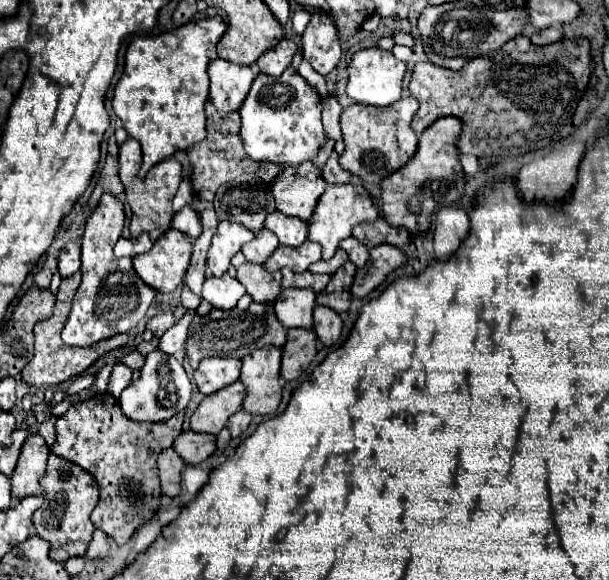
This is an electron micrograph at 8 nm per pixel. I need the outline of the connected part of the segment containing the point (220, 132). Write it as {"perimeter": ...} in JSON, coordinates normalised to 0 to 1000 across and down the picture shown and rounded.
{"perimeter":[[[346,172],[337,179],[337,193],[340,193],[340,238],[333,245],[314,252],[307,259],[307,266],[310,266],[310,276],[317,283],[314,314],[317,314],[320,334],[327,341],[350,345],[356,324],[366,314],[376,314],[376,310],[389,307],[396,297],[425,297],[432,286],[425,283],[425,290],[419,293],[419,279],[399,262],[399,241],[392,234],[392,214],[396,214],[392,193],[383,193],[383,197],[366,203],[366,200],[356,197]]]}

